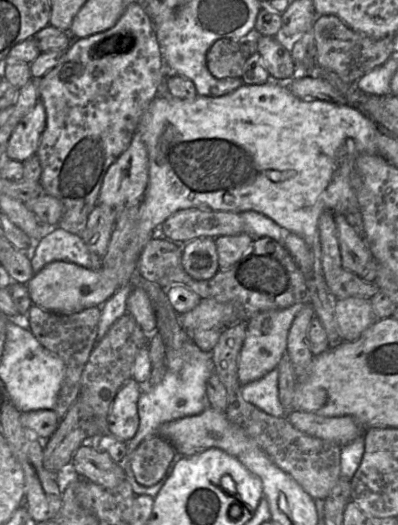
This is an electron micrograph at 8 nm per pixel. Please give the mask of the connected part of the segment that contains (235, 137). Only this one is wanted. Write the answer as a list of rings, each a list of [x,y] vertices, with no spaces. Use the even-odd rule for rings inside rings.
[[[269,80],[263,84],[242,84],[233,92],[220,97],[197,95],[194,99],[181,100],[173,98],[170,95],[156,96],[141,117],[136,132],[141,135],[147,148],[149,158],[149,182],[141,201],[137,227],[129,245],[122,255],[118,257],[117,264],[113,267],[101,267],[100,269],[92,270],[68,261],[53,261],[47,264],[38,273],[34,274],[34,276],[26,283],[32,303],[46,311],[58,314],[74,314],[89,307],[102,307],[105,301],[107,301],[119,288],[128,284],[130,280],[135,277],[137,262],[143,249],[148,242],[155,237],[155,233],[158,229],[160,229],[165,220],[176,211],[197,208],[205,211],[242,213],[244,211],[251,210],[271,218],[282,228],[301,237],[308,245],[313,257],[313,268],[311,275],[308,277],[309,302],[314,308],[315,316],[319,318],[326,332],[328,349],[335,348],[340,345],[343,340],[335,319],[334,307],[336,298],[331,294],[323,274],[321,260],[322,250],[318,221],[323,211],[331,210],[334,215],[344,215],[352,226],[357,228],[358,225],[361,225],[361,212],[358,202],[358,173],[356,171],[355,163],[357,157],[361,154],[380,154],[378,147],[378,129],[375,123],[369,117],[365,116],[358,109],[352,106],[340,105],[318,99],[302,99],[291,93],[289,88],[287,88],[284,84],[281,84],[281,82]]]

